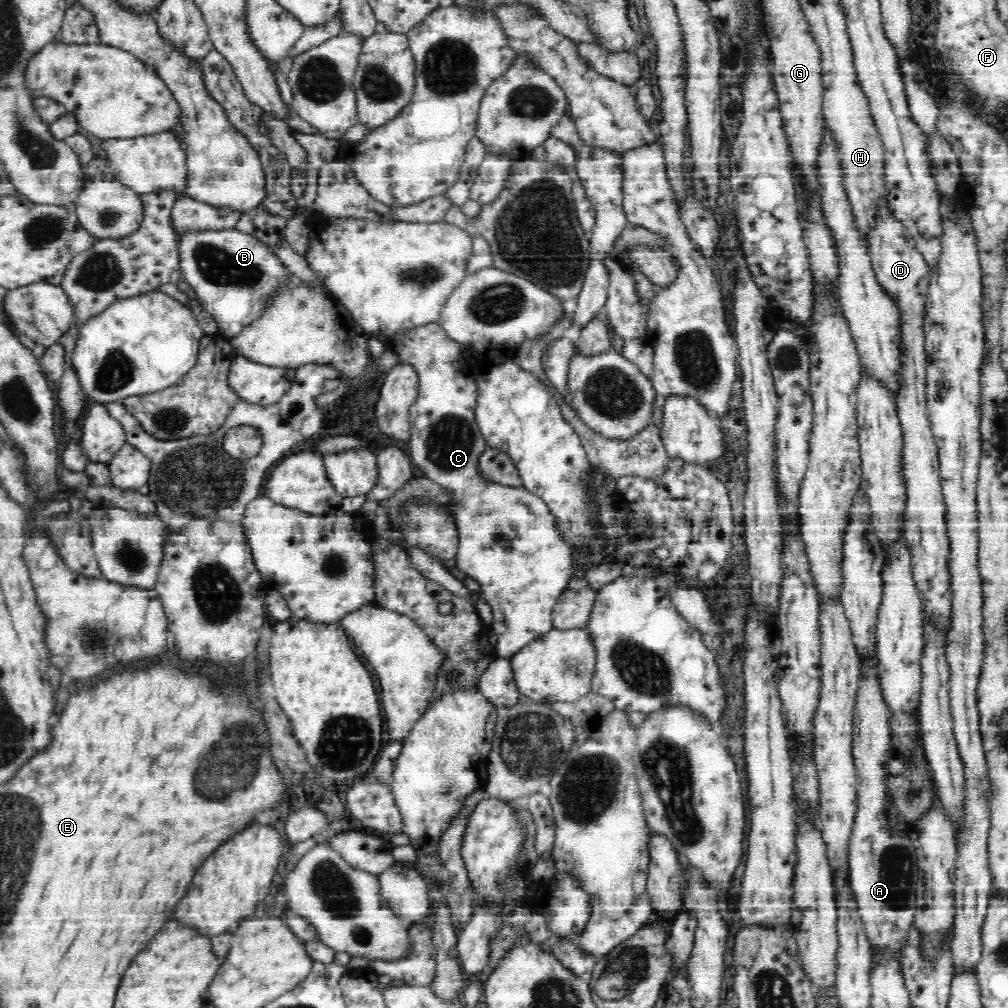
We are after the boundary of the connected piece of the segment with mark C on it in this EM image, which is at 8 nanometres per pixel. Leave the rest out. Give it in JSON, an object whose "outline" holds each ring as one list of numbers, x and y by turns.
{"outline":[[438,324,418,327,408,333,398,334,396,338,385,343,387,349,395,350,399,354,399,359,402,363,412,365,417,370,419,376,419,390,418,395,416,395,417,399,409,410,410,422,414,423,415,418,422,416,422,414,428,416,428,420,430,420,430,424,428,424,426,429,417,431,413,430,409,437,409,458,411,459,412,464,422,472,423,478,430,479,432,482,436,483,440,489,442,489,442,492,450,495,449,506,452,508,452,513,455,516,457,529,460,535,458,554,455,558,456,573,462,577,473,578,478,582,478,584,480,584,477,591,479,599,482,599,482,601,490,607,490,613,492,613,492,622,487,629,493,632,494,636,496,636,497,642,494,645,495,652,498,654,498,657,511,659,518,655,518,652,526,650,526,646,532,646,532,642,538,641,538,639,542,638,544,634,554,630,554,607,558,604,561,596,565,594,565,588,569,585,569,582,576,578,574,568,576,568,577,556,573,552,571,546,566,545,564,539,560,537,560,533,554,524,554,516,550,513,548,506,542,502,542,499,538,498,538,496,531,492,528,492,524,487,514,488,504,486,497,482,490,481,484,474,482,474,479,462,480,458,484,456,486,449,489,446,479,430,476,417,474,417,474,410,476,410,476,404,478,404,478,388,476,388,476,382,468,376,468,372,466,372,465,369,462,370,462,368,466,368,466,360,464,359,462,351,460,351,460,344,448,337,446,332,444,332,442,327]]}

